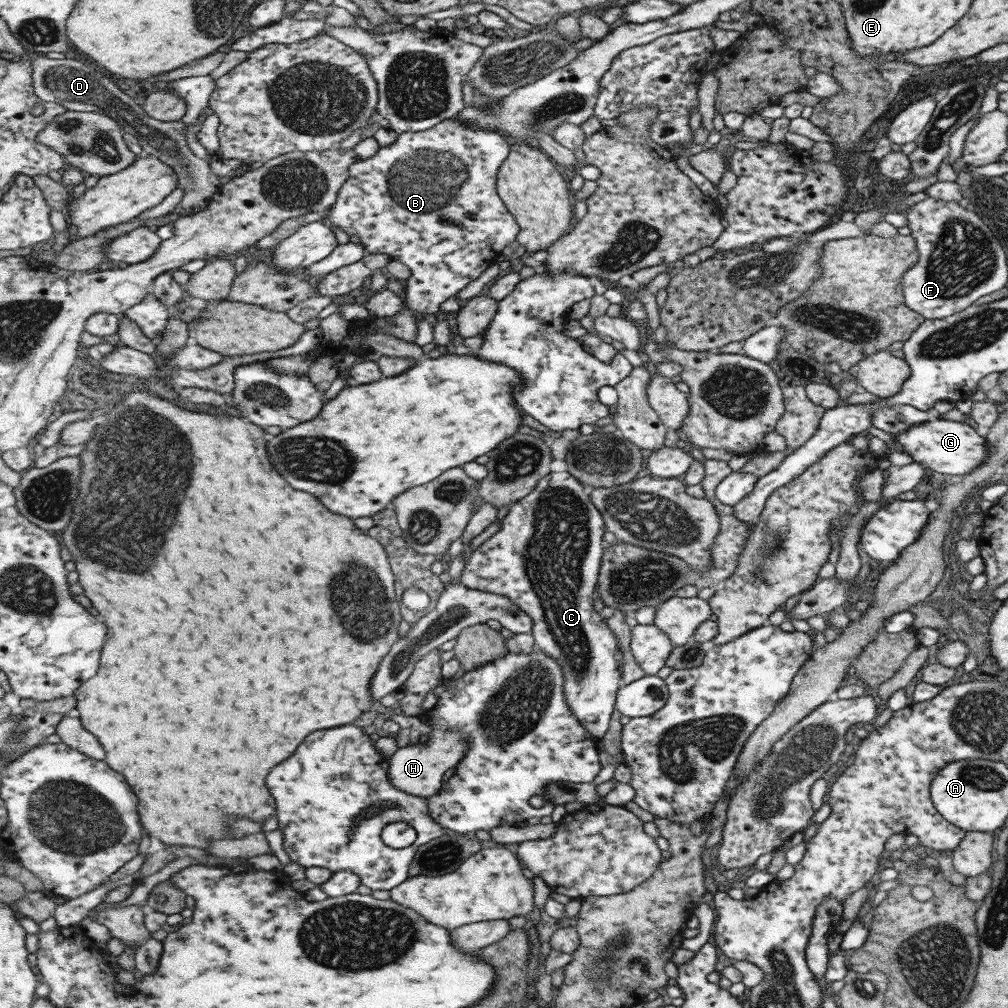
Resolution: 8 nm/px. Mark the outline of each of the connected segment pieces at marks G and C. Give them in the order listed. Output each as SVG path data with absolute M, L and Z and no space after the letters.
M936 418L908 426L904 431L895 433L893 438L901 452L910 456L912 462L927 468L929 473L961 476L978 467L986 457L986 439L963 421Z
M568 470L561 472L552 472L546 477L543 477L539 484L525 497L518 500L510 508L509 512L501 520L500 529L491 535L482 545L472 551L469 562L466 564L460 577L461 583L469 586L471 589L486 591L489 593L509 597L517 607L521 607L531 618L534 618L535 628L533 629L532 636L534 637L535 647L551 655L556 661L562 665L564 673L566 674L566 692L567 704L571 711L575 713L577 719L583 722L583 726L591 731L596 738L605 736L609 730L609 720L615 712L615 692L618 692L619 678L621 678L621 652L617 648L615 642L615 632L609 628L609 624L603 620L603 616L595 609L595 600L597 598L597 591L599 585L599 572L602 570L602 561L604 554L603 550L603 536L607 534L606 519L602 515L602 511L595 506L594 500L591 498L589 489L584 485L575 475L571 474Z

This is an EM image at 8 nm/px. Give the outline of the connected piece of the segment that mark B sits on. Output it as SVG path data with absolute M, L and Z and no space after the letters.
M457 117L441 122L438 126L431 128L431 130L401 133L390 146L381 147L371 158L367 158L367 160L359 159L355 164L351 165L350 177L343 183L337 202L322 221L329 228L339 228L349 236L352 234L357 235L369 253L383 253L405 264L412 274L403 290L405 306L417 312L420 316L430 319L431 314L437 314L441 310L443 302L447 302L451 296L455 296L457 292L467 288L487 268L491 268L493 264L497 263L501 259L503 248L507 248L511 242L518 240L519 233L522 232L522 228L514 218L514 214L498 193L499 169L502 168L502 165L509 158L509 154L511 154L511 143L512 141L509 137L502 135L499 131L473 130L467 124L461 124Z

